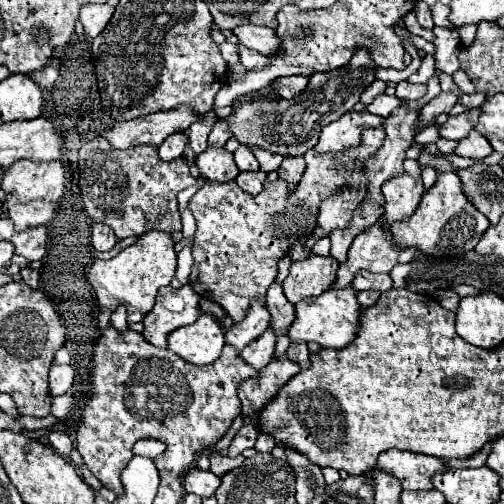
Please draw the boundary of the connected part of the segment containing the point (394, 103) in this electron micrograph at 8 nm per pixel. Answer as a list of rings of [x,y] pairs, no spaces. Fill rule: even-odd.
[[[382,93],[382,95],[378,95],[378,97],[374,99],[374,103],[368,105],[366,109],[368,109],[370,113],[380,115],[380,117],[386,119],[388,115],[392,115],[392,111],[394,111],[398,105],[400,105],[400,99],[398,99],[398,97],[390,97],[390,95]]]

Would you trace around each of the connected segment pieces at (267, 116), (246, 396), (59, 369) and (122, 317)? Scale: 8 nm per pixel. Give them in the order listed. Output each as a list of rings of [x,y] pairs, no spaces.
[[[356,45],[348,65],[336,71],[312,75],[308,87],[296,95],[296,99],[280,99],[276,95],[268,95],[252,101],[242,101],[240,105],[232,107],[226,123],[232,137],[236,137],[240,145],[262,147],[276,151],[282,157],[300,157],[316,145],[316,139],[324,125],[352,111],[352,107],[360,101],[362,91],[372,81],[376,81],[376,69],[378,65],[374,63],[370,49],[366,45]]]
[[[274,355],[272,361],[258,371],[258,377],[240,383],[238,397],[242,401],[242,415],[256,417],[260,407],[268,403],[276,391],[288,383],[300,371],[298,363],[292,363],[288,355]]]
[[[54,363],[50,367],[50,395],[62,395],[74,381],[74,369],[70,365]]]
[[[116,307],[112,311],[112,325],[118,331],[126,331],[128,329],[128,323],[126,323],[126,307]]]

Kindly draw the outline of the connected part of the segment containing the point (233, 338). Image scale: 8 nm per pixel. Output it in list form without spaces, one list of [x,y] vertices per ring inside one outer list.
[[[252,299],[246,317],[240,323],[234,323],[228,329],[226,343],[232,345],[232,347],[236,347],[238,351],[242,351],[252,339],[260,337],[266,331],[268,323],[270,323],[270,311],[268,311],[268,307],[262,301]]]

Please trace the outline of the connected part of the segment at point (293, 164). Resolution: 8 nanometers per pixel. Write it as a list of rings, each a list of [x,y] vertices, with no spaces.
[[[284,159],[280,165],[280,171],[278,171],[278,177],[288,183],[290,191],[294,191],[302,179],[304,167],[306,167],[304,159]]]

